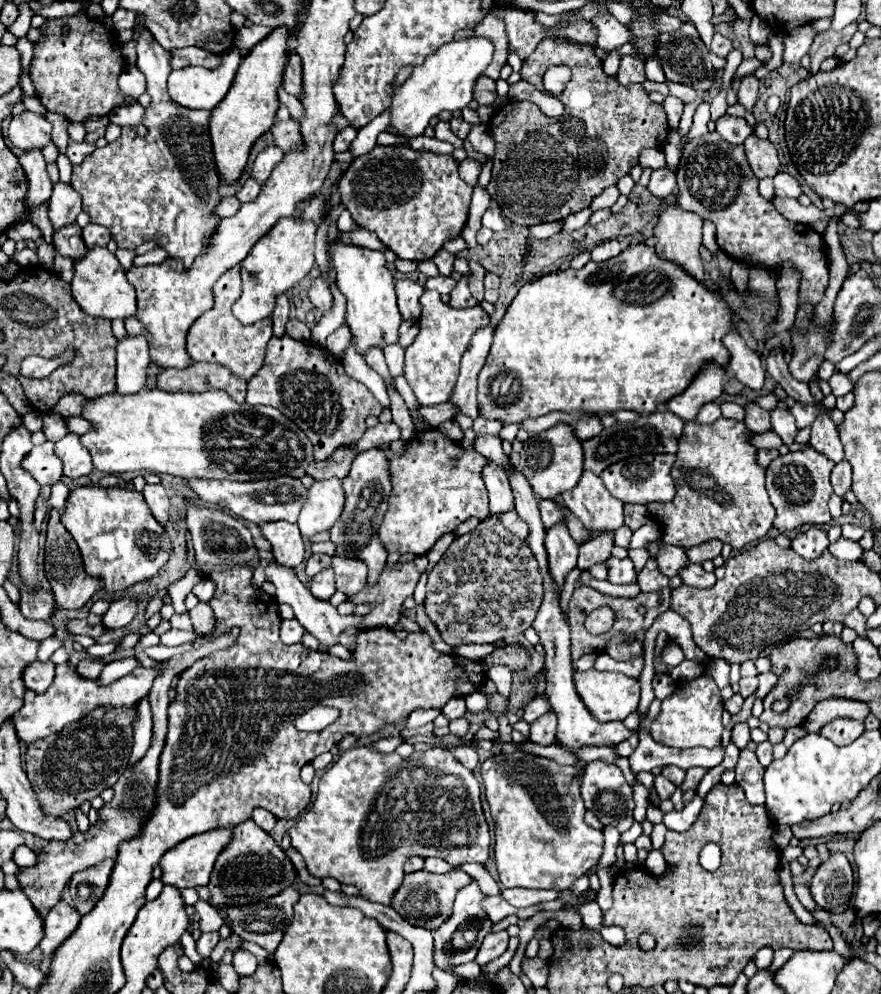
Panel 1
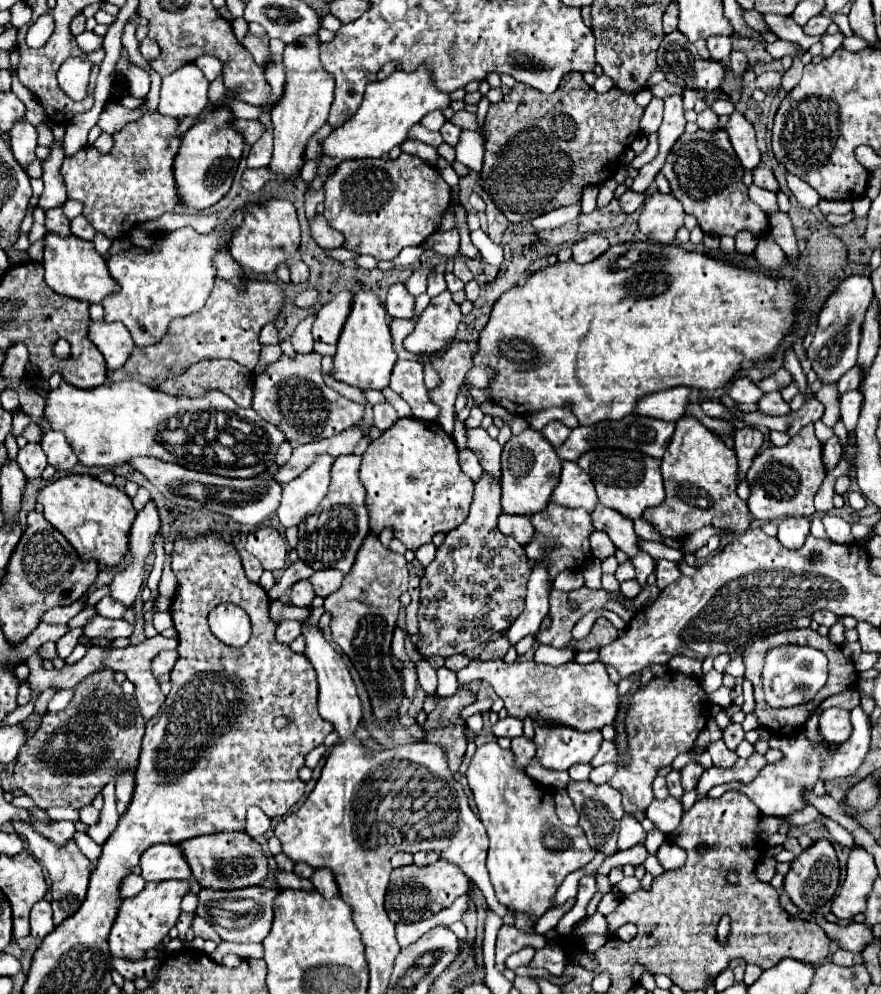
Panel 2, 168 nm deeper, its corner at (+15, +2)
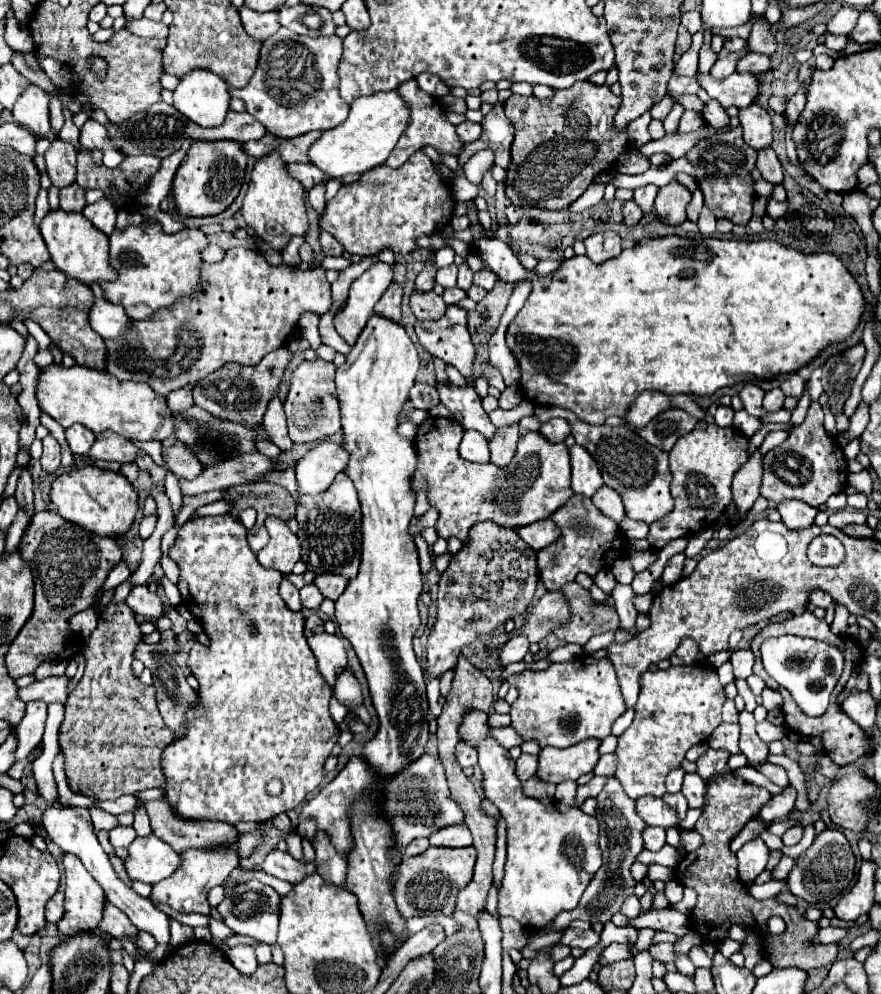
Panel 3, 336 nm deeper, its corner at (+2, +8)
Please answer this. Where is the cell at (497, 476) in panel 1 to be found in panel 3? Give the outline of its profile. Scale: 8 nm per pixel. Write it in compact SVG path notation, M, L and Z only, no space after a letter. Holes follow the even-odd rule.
M466 429L462 443L460 443L460 457L466 459L466 461L474 461L474 463L490 461L488 439L484 435L480 435L478 431Z

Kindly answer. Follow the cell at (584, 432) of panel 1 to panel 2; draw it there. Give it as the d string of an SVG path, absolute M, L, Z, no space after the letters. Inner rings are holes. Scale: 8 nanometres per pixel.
M551 421L549 425L543 427L541 433L543 433L545 439L549 439L549 443L557 449L557 447L559 447L567 437L569 437L571 429L569 429L565 423L561 423L561 421Z

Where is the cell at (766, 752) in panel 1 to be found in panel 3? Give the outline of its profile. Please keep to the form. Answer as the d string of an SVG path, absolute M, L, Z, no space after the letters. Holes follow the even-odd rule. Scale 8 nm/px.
M764 763L764 765L760 765L760 767L758 767L758 771L760 771L762 775L766 775L772 783L780 785L780 787L786 787L786 785L788 785L788 775L786 775L784 767L780 767L780 765Z

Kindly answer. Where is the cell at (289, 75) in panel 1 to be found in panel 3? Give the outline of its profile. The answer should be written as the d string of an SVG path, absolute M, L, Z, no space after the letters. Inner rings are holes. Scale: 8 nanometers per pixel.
M246 5L238 9L242 25L246 29L246 33L256 39L262 41L268 35L274 35L274 31L280 29L280 21L278 21L278 11L270 11L270 13L256 13L252 9L248 9Z

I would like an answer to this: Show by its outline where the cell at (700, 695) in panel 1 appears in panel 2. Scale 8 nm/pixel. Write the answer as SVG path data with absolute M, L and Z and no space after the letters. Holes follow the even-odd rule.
M667 673L665 677L653 677L647 687L637 691L631 699L625 729L631 747L631 761L625 765L617 757L619 771L609 781L623 795L623 807L627 813L645 811L653 801L651 783L657 777L657 769L669 765L679 753L691 751L699 731L709 719L709 697L701 689L699 679L683 673Z

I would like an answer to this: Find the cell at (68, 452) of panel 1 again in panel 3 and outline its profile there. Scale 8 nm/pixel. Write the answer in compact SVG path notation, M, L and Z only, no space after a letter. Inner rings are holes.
M76 423L66 429L66 439L68 439L68 445L74 455L84 455L92 447L96 435L90 429L86 429L84 425Z

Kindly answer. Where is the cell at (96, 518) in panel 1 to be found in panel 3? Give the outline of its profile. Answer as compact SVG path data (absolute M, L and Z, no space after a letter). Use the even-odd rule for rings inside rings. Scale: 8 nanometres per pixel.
M94 465L74 467L72 471L56 477L52 483L50 501L58 511L58 515L62 515L64 519L106 537L124 535L130 529L134 515L138 511L138 503L136 503L138 495L132 483L122 473L106 471Z

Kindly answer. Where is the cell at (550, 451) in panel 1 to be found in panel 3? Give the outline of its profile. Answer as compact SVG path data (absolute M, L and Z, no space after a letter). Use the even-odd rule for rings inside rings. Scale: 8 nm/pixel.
M428 417L416 435L416 449L418 449L418 471L414 473L414 489L418 491L422 485L428 485L428 499L430 505L438 509L440 517L436 523L436 531L440 537L450 539L458 537L462 543L468 541L470 529L480 521L494 521L506 529L520 529L524 525L548 519L556 509L560 509L574 491L570 489L570 455L564 443L550 443L542 439L538 431L528 431L520 437L518 449L514 459L503 469L489 463L472 463L458 455L459 444L464 434L460 423L452 419Z

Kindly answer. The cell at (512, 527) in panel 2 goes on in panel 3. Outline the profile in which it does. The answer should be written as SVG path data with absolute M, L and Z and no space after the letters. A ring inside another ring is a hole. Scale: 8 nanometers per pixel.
M544 519L542 523L532 523L530 527L522 527L518 535L530 545L532 551L540 551L548 545L552 545L560 537L560 529L554 525L552 519Z

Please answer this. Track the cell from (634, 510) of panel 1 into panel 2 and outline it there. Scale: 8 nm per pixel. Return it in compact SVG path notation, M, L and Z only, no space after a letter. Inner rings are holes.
M597 505L597 511L591 513L591 519L593 519L595 529L605 531L611 537L611 541L615 543L615 547L625 551L629 555L629 559L641 551L639 537L633 531L633 521L629 517L621 515L615 509Z

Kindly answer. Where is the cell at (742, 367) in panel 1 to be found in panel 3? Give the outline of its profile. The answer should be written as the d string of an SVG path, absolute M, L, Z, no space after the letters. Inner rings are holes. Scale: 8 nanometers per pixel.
M746 385L740 391L740 399L744 403L744 409L752 417L762 417L764 415L764 411L762 411L762 397L764 397L764 391L758 389L756 385Z

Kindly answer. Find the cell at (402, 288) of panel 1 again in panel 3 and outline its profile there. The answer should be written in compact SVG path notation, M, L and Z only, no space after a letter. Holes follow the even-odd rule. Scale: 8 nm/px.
M430 291L430 293L414 293L410 297L410 307L412 307L412 313L416 315L416 319L436 321L446 313L444 299L440 295L434 295L434 291Z

